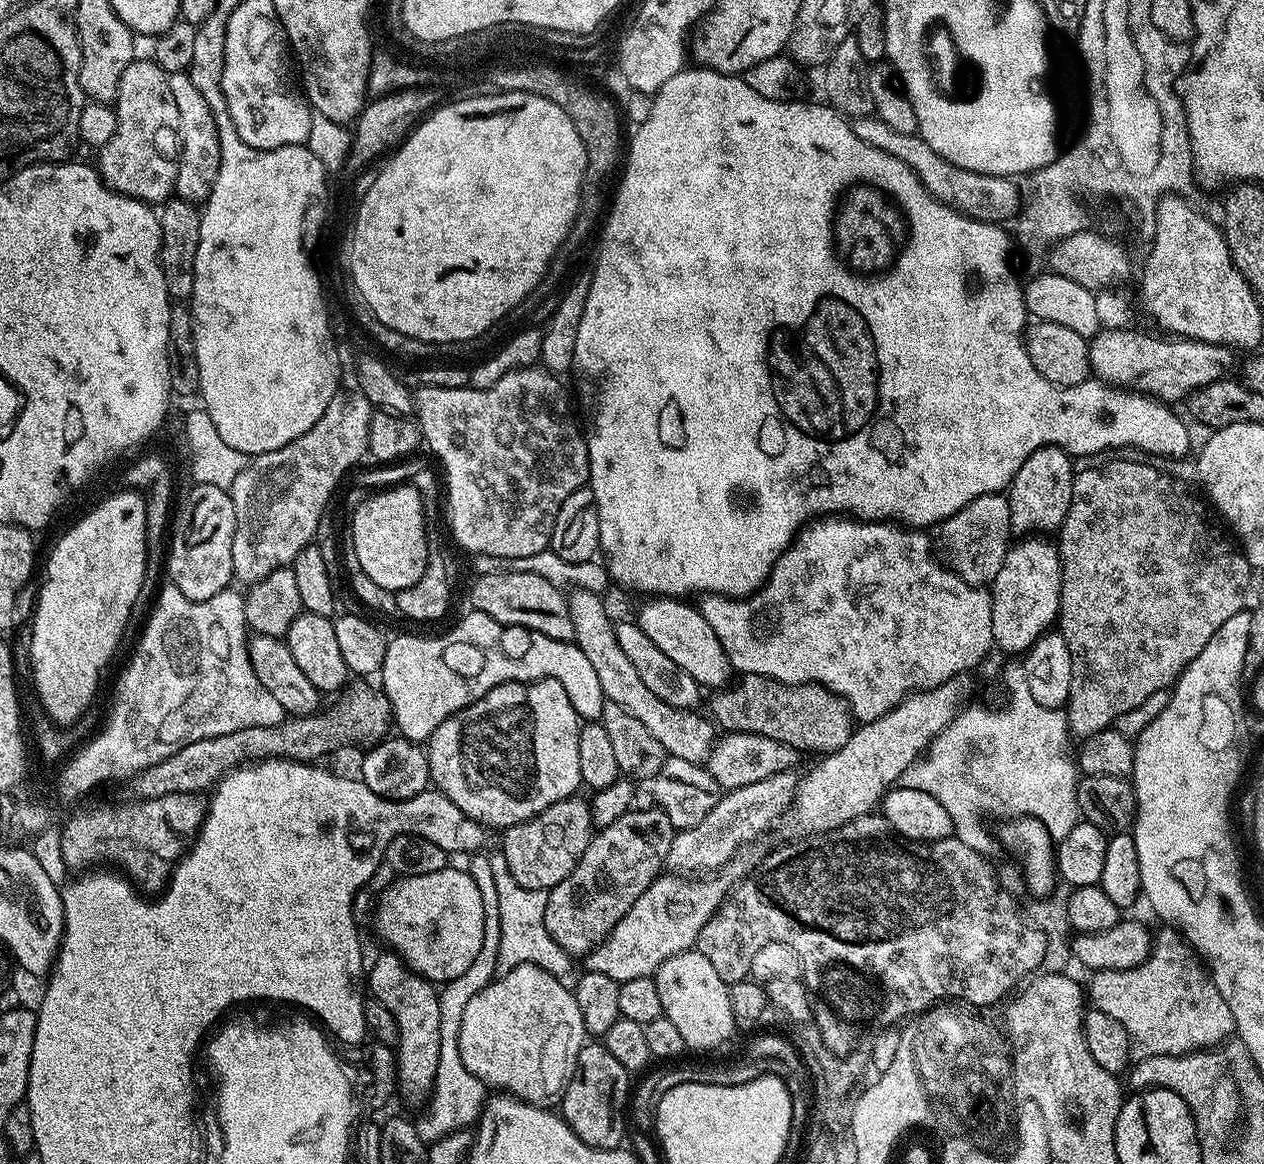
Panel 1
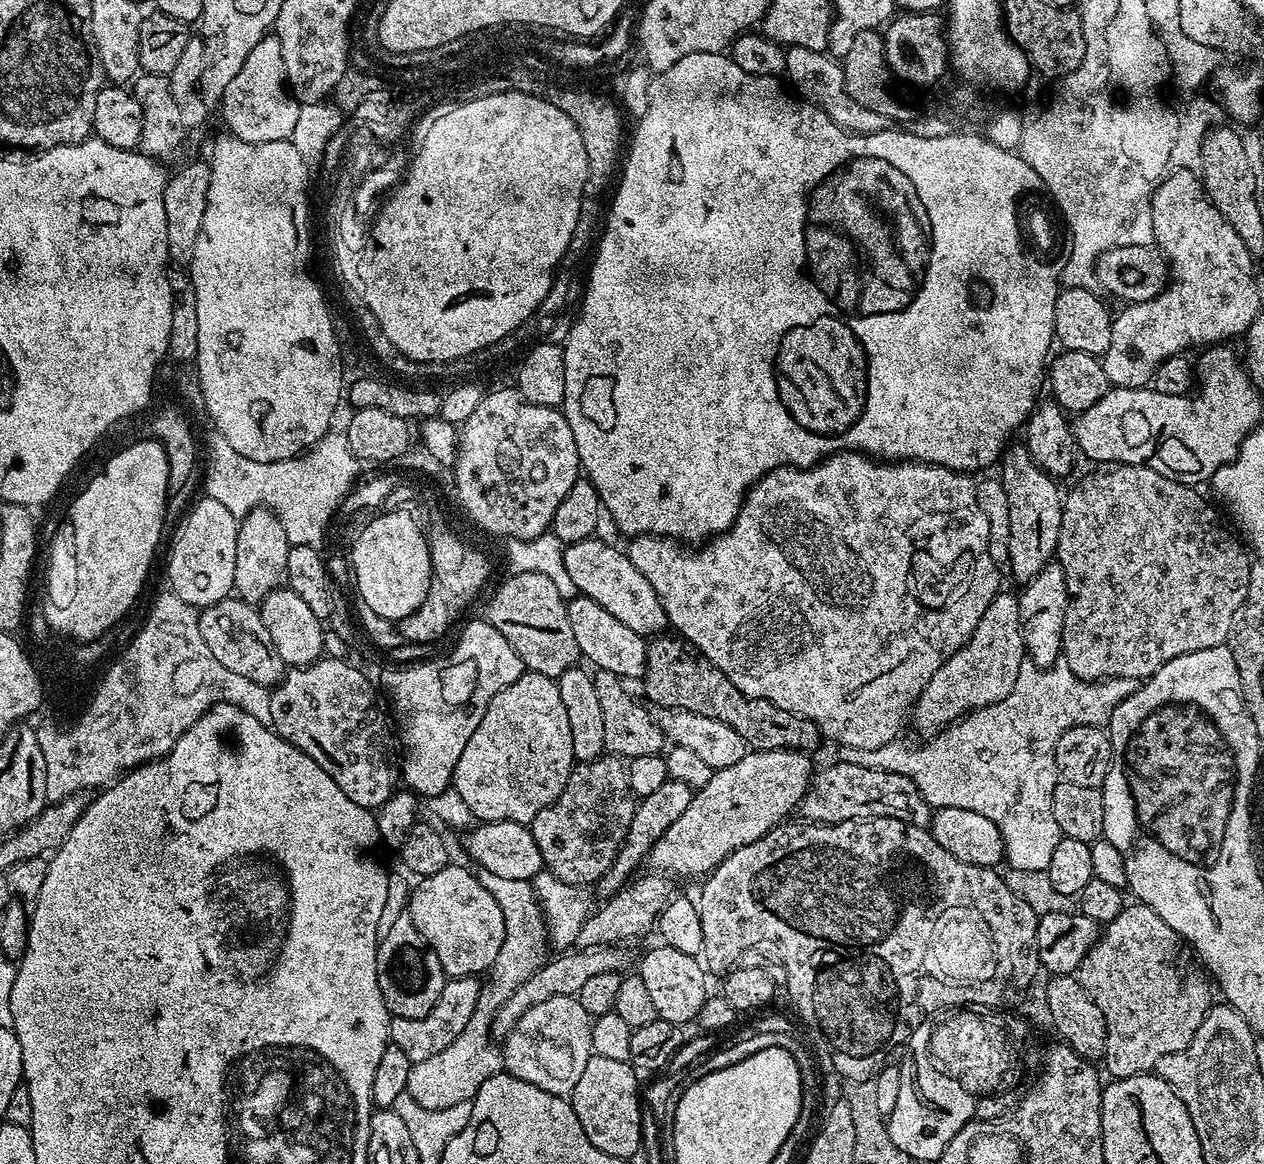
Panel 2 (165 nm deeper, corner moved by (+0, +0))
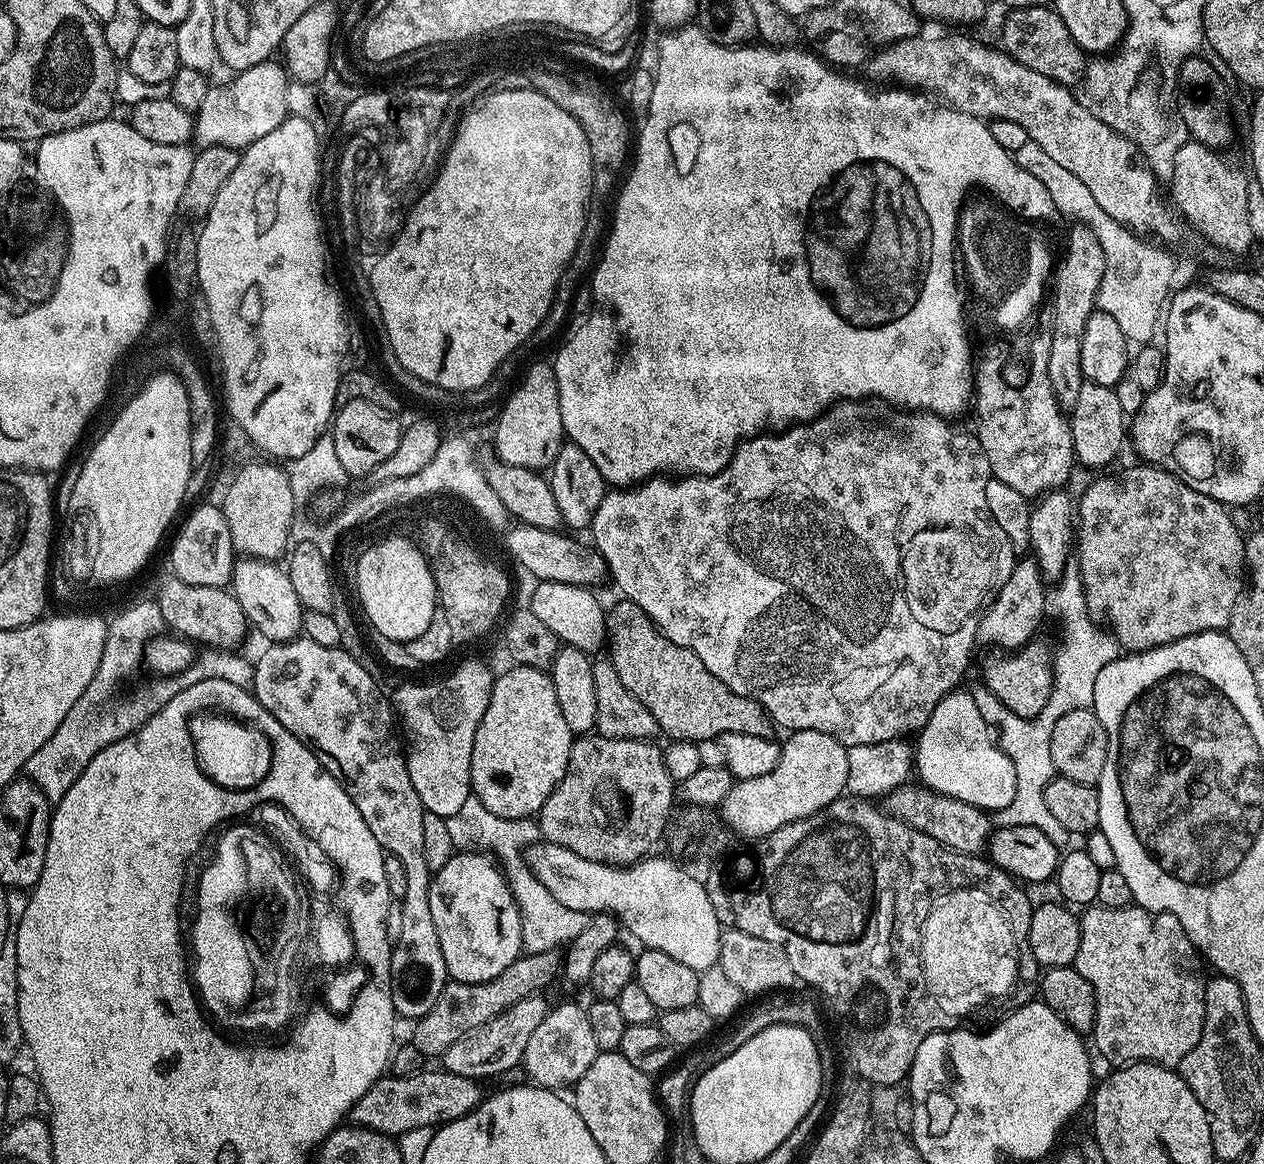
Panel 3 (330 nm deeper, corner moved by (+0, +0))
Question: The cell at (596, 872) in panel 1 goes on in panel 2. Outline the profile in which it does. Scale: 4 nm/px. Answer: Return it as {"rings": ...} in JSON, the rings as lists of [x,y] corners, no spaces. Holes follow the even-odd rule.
{"rings":[[[667,780],[654,794],[643,797],[638,807],[631,813],[624,837],[624,843],[616,851],[616,861],[610,865],[608,872],[598,881],[599,887],[604,887],[608,894],[615,894],[633,879],[636,867],[647,861],[652,855],[652,847],[666,834],[668,827],[678,818],[682,818],[682,810],[690,806],[694,792],[686,786],[686,782]]]}

